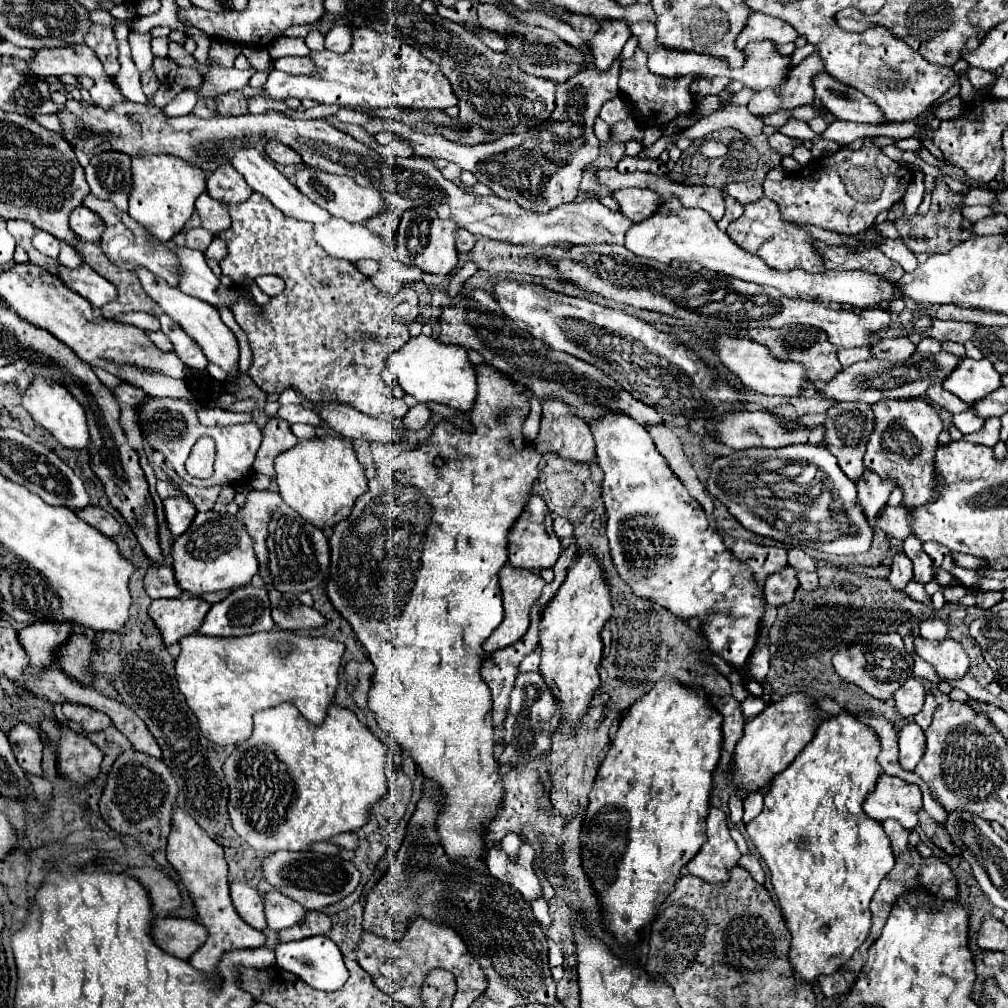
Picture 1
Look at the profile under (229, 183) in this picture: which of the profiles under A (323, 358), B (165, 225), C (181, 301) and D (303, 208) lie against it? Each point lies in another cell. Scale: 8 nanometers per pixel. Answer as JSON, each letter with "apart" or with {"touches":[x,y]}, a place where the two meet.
{"A":{"touches":[240,202]},"B":{"touches":[205,182]},"C":"apart","D":{"touches":[242,175]}}

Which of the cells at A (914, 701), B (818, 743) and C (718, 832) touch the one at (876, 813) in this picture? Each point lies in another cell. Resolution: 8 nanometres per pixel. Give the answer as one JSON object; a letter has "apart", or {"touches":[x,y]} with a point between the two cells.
{"A":"apart","B":{"touches":[867,797]},"C":"apart"}

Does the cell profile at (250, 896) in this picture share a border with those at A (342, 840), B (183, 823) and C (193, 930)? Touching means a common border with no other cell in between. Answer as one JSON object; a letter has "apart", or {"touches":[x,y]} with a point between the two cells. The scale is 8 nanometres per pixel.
{"A":"apart","B":{"touches":[239,914]},"C":"apart"}

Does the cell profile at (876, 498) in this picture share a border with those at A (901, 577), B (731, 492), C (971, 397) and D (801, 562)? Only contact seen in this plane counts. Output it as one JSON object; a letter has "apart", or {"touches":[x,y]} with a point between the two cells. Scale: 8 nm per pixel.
{"A":"apart","B":{"touches":[860,506]},"C":"apart","D":"apart"}

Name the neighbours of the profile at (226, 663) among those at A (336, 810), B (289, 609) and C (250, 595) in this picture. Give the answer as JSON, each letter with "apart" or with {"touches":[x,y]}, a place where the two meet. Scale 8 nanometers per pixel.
{"A":{"touches":[295,708]},"B":{"touches":[286,629]},"C":{"touches":[235,636]}}

